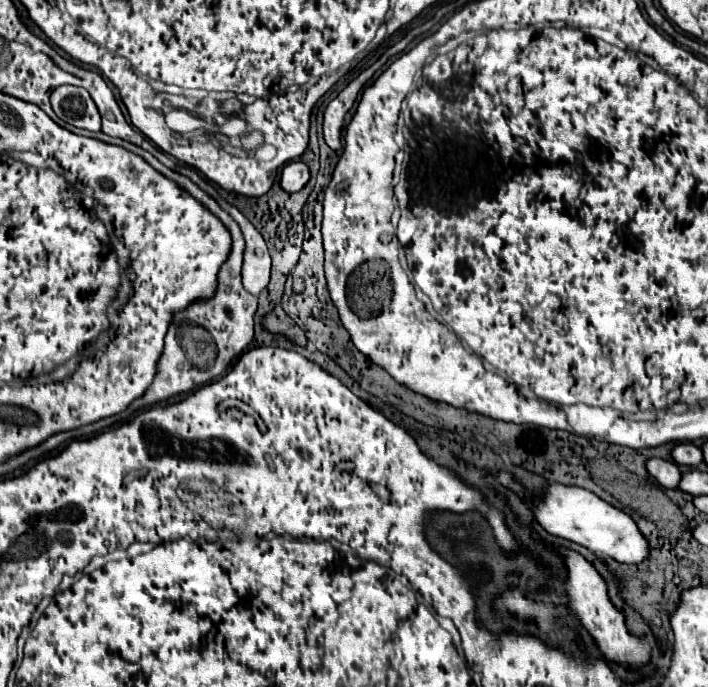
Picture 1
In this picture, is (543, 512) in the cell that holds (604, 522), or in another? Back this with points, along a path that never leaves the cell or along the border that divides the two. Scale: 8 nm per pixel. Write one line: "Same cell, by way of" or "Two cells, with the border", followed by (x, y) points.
Same cell, by way of (574, 512)

